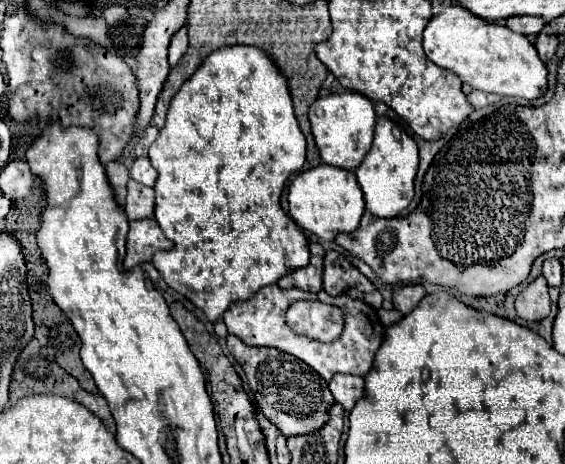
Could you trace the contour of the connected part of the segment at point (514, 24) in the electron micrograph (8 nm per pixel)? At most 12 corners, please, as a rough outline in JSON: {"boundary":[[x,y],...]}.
{"boundary":[[511,16],[507,28],[537,36],[545,22],[535,16]]}

